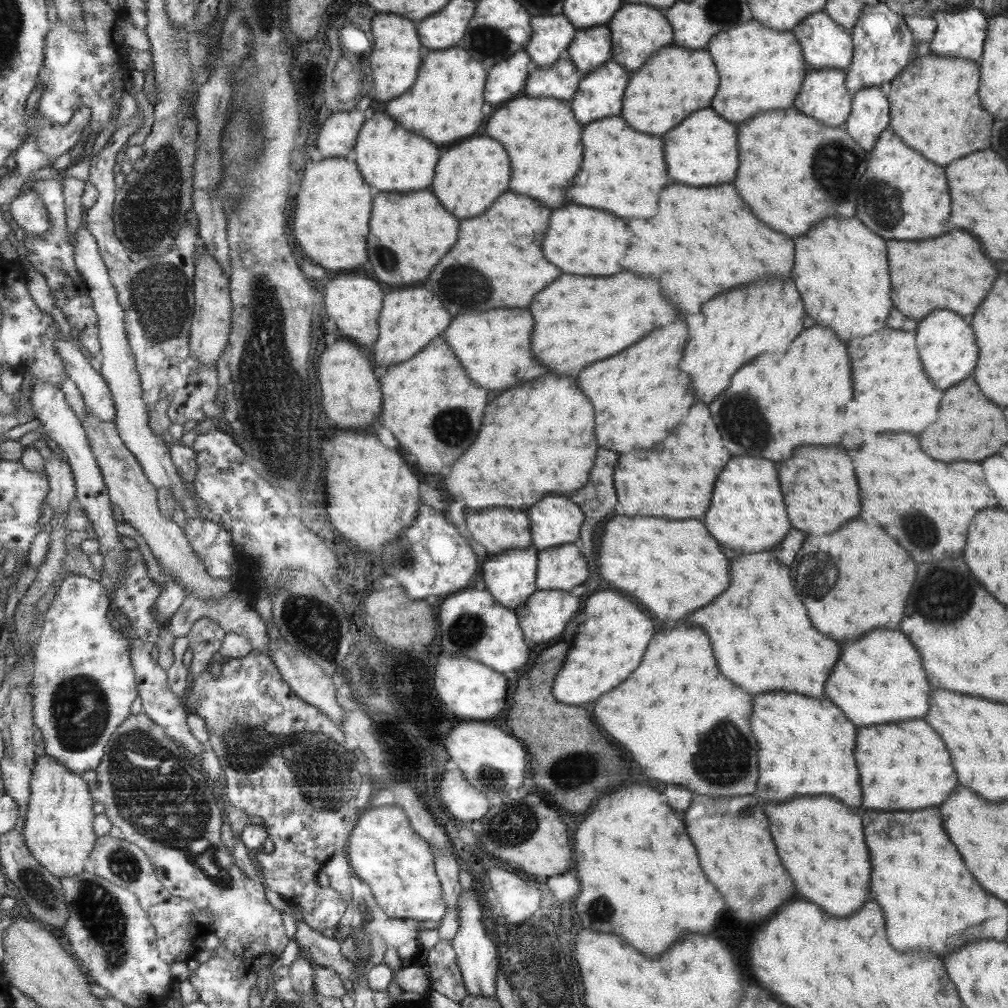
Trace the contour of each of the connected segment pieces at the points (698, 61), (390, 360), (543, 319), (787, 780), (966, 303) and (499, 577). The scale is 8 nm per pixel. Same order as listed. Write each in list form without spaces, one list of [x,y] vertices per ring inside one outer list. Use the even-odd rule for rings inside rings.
[[[668,46],[668,50],[660,50],[644,70],[638,70],[632,76],[632,86],[628,86],[628,98],[624,98],[624,114],[622,118],[628,118],[636,130],[644,130],[644,134],[656,134],[662,136],[664,132],[678,126],[688,114],[708,108],[714,94],[718,90],[718,70],[710,58],[708,52],[702,50],[684,50],[680,46]]]
[[[426,288],[398,290],[384,298],[384,314],[380,314],[380,342],[374,346],[374,358],[380,366],[392,366],[420,353],[438,334],[442,334],[450,324],[450,314]]]
[[[562,274],[560,282],[552,282],[548,290],[536,294],[536,302],[530,306],[532,314],[536,314],[536,358],[548,366],[550,372],[556,374],[578,374],[588,364],[596,360],[604,360],[608,356],[618,354],[620,350],[636,344],[650,330],[672,322],[678,314],[660,292],[660,286],[642,274],[616,274],[608,278],[586,278],[574,274]]]
[[[774,691],[754,698],[756,718],[752,718],[752,726],[756,726],[756,738],[760,738],[760,790],[756,790],[756,794],[764,802],[792,800],[800,794],[834,794],[834,798],[842,798],[842,802],[852,808],[860,806],[862,788],[854,762],[856,726],[844,716],[844,712],[828,698],[808,698],[795,692]]]
[[[952,230],[940,238],[922,242],[888,240],[888,258],[892,258],[892,286],[896,286],[896,308],[914,320],[922,320],[936,308],[956,310],[956,314],[972,316],[998,272],[984,258],[982,246],[970,234]]]
[[[533,544],[528,548],[512,549],[491,555],[484,561],[482,578],[484,578],[486,588],[491,591],[496,600],[513,611],[518,609],[523,602],[528,601],[537,589],[538,552]]]

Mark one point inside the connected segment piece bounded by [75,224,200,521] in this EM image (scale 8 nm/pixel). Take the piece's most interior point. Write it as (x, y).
(119, 368)

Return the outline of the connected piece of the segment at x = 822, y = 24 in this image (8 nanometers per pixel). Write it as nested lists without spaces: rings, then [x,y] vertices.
[[[825,11],[811,14],[791,31],[803,47],[809,71],[850,68],[854,38]]]

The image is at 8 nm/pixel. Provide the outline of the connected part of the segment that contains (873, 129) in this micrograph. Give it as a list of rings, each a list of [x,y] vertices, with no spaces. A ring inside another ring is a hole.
[[[868,87],[857,90],[852,101],[852,114],[848,117],[847,133],[864,150],[870,152],[880,136],[880,132],[888,126],[888,100],[880,87]]]

